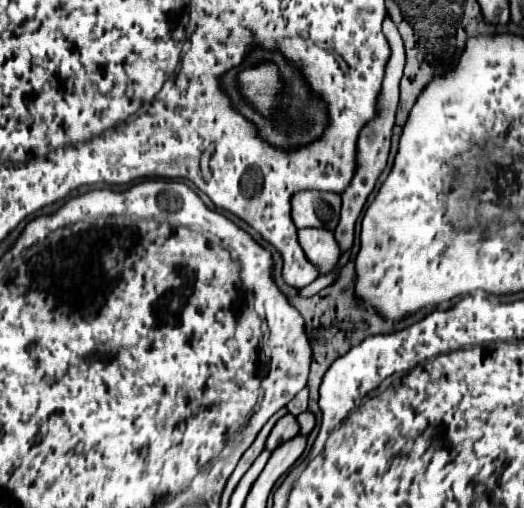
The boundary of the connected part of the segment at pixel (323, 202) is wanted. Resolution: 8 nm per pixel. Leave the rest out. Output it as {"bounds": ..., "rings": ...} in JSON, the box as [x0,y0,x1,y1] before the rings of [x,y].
{"bounds":[291,191,341,231],"rings":[[[303,191],[295,193],[291,199],[291,217],[297,229],[317,227],[335,231],[339,223],[339,211],[341,197],[335,197],[333,193]]]}

